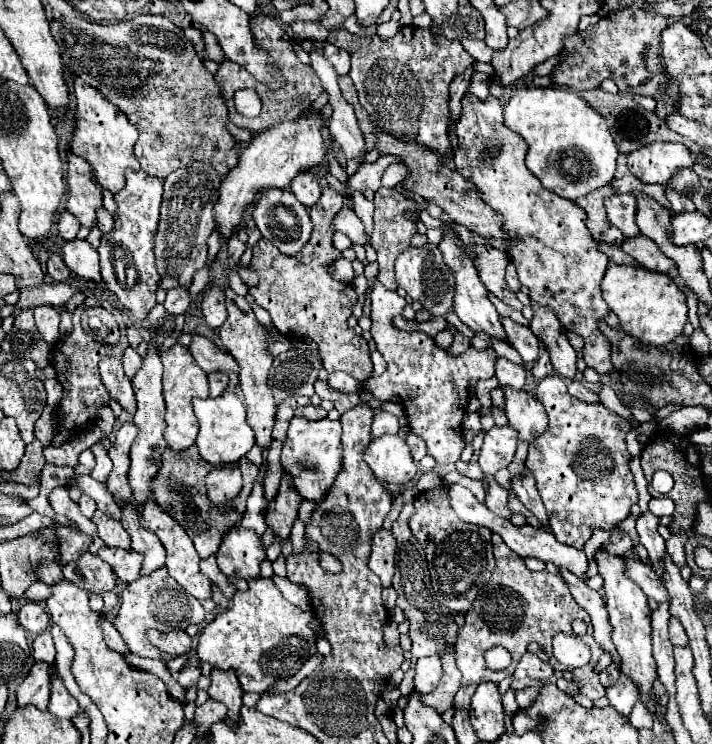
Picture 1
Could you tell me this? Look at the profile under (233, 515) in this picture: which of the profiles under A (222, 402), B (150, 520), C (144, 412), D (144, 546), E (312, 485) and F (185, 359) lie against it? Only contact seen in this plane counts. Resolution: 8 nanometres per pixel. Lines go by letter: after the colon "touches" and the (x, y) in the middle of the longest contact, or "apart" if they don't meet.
A: touches (202, 457)
B: touches (179, 525)
C: touches (156, 473)
D: apart
E: apart
F: touches (180, 450)

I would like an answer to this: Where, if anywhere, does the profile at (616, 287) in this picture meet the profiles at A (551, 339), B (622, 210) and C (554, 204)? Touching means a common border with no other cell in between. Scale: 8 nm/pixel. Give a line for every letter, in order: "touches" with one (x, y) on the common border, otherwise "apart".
A: apart
B: apart
C: touches (600, 288)

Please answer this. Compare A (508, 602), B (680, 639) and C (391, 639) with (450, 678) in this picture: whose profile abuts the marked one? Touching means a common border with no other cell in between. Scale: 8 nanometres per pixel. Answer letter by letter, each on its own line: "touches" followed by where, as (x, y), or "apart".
A: touches (460, 675)
B: apart
C: apart

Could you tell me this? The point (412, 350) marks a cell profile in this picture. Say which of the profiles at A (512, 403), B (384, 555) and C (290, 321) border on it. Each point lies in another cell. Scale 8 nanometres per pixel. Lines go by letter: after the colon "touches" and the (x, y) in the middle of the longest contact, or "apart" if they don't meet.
A: apart
B: apart
C: touches (351, 375)

